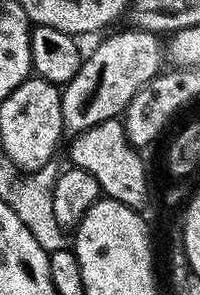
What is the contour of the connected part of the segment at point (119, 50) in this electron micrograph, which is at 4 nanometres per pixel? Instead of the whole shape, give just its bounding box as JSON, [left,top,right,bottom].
[60,29,167,136]

